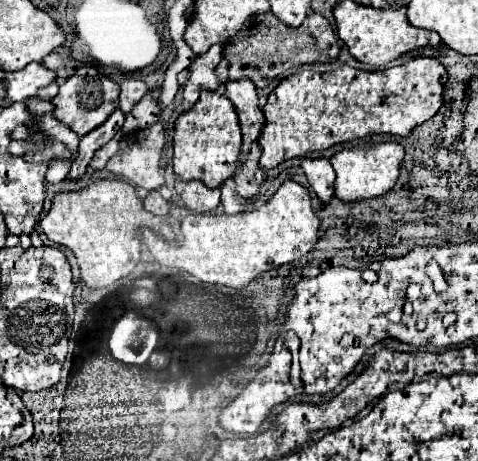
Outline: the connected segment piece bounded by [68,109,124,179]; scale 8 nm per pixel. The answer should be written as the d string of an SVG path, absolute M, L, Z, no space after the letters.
M116 109L112 115L110 115L110 121L92 129L92 133L88 133L86 137L80 139L80 149L78 149L78 157L76 161L72 163L72 169L70 169L70 179L78 179L80 175L86 173L86 165L90 163L92 155L96 149L100 149L104 143L108 143L116 131L124 125L124 113L120 113L120 109Z

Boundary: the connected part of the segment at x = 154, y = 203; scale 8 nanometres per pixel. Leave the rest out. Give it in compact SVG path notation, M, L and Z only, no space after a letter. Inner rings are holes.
M150 191L144 199L144 207L154 215L168 215L170 203L166 199L162 199L162 195L158 191Z

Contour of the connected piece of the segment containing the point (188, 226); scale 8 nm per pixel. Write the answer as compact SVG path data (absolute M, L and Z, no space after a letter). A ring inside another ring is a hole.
M286 179L278 191L258 209L236 215L186 215L182 241L150 241L156 261L164 267L182 269L204 283L242 289L260 273L292 263L306 255L318 241L320 219L312 213L308 189Z

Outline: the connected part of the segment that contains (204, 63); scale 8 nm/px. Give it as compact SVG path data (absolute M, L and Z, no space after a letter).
M212 45L212 49L208 49L208 53L196 57L192 61L192 65L188 67L190 77L184 85L184 99L192 105L196 103L198 95L202 89L218 89L218 73L216 73L216 65L222 59L222 45Z

